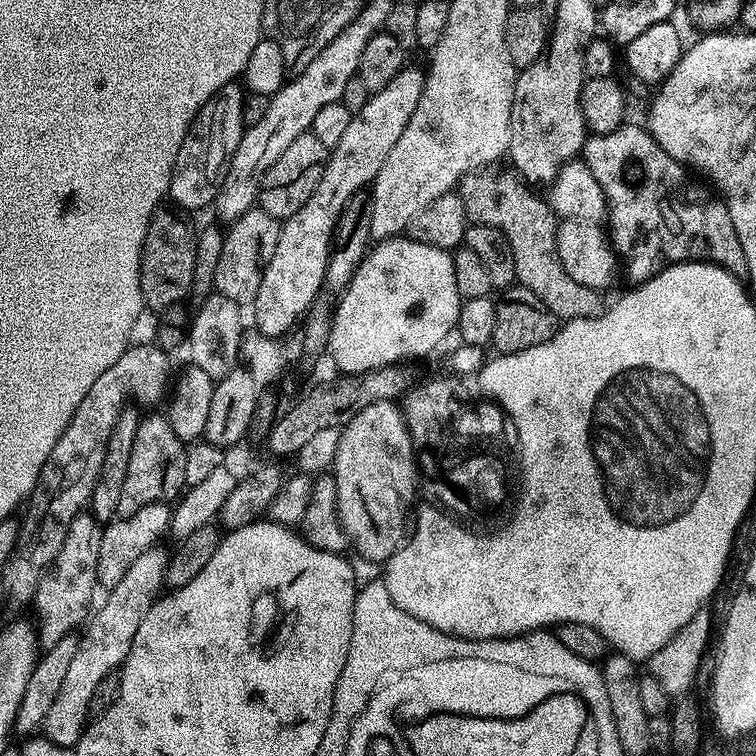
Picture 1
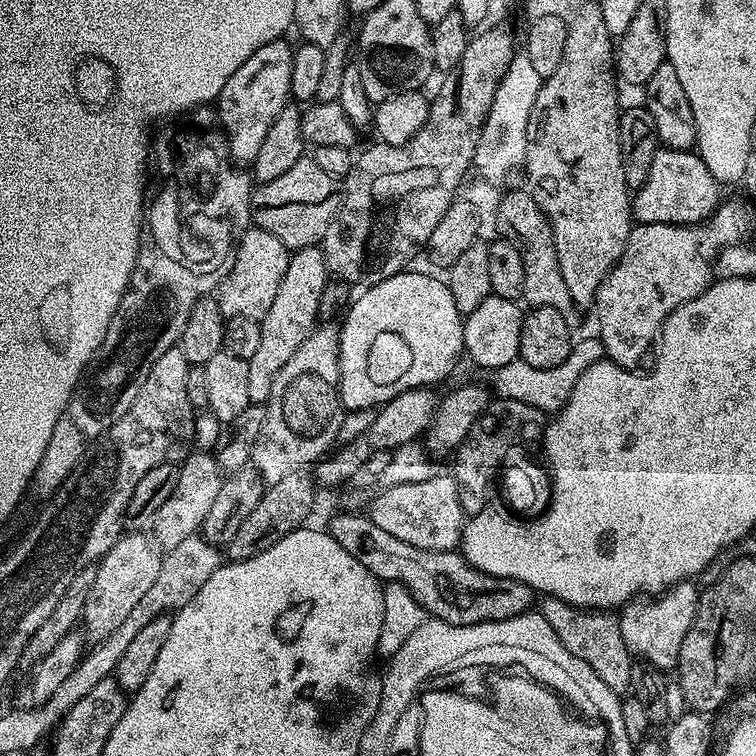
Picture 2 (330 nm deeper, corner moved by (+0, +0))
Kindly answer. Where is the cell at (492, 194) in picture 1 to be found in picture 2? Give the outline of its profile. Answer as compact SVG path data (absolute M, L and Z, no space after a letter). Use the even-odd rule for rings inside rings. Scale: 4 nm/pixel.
M527 191L508 192L496 208L496 228L501 237L509 240L520 252L524 275L523 299L538 308L563 309L569 303L568 291L558 270L558 256L554 246L554 234L548 219Z

